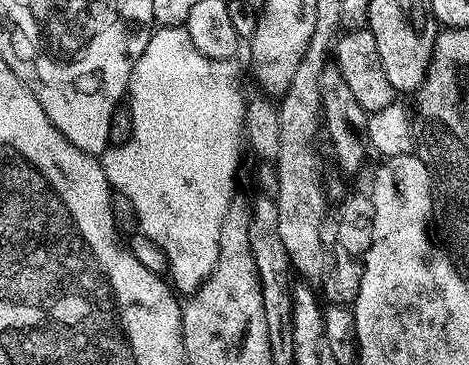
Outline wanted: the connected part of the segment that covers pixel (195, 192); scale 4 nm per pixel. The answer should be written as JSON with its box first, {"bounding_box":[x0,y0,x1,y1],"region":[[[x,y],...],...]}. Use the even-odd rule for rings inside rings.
{"bounding_box":[101,26,245,293],"region":[[[186,26],[159,27],[152,30],[149,45],[145,45],[145,53],[141,53],[141,57],[137,57],[137,65],[133,65],[133,73],[127,86],[129,106],[133,117],[133,133],[129,137],[129,141],[116,147],[108,146],[101,156],[103,172],[107,180],[110,181],[112,188],[125,193],[125,197],[129,197],[129,201],[133,201],[133,209],[137,209],[137,221],[141,234],[149,237],[149,241],[153,241],[166,253],[169,279],[174,290],[179,293],[182,291],[187,291],[186,293],[195,292],[200,284],[207,279],[213,265],[217,263],[217,253],[221,241],[221,221],[225,221],[229,201],[237,191],[235,170],[239,167],[239,150],[244,150],[245,147],[243,129],[245,94],[243,95],[242,89],[239,88],[239,71],[234,67],[235,65],[230,59],[210,59],[205,53],[201,53],[201,49],[197,49],[197,45],[193,45],[193,37],[189,37]]]}

